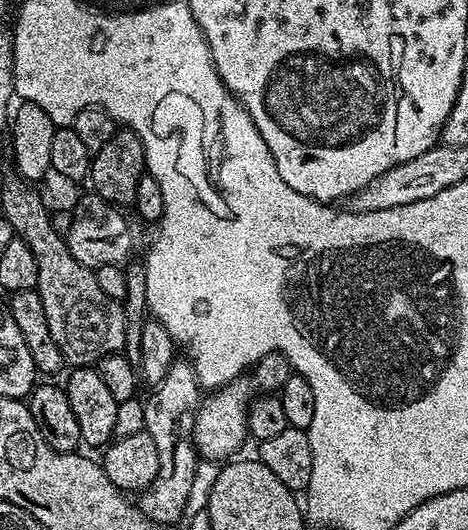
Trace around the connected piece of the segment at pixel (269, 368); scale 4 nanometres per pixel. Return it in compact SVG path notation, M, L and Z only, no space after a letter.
M268 353L261 361L256 362L250 375L238 376L228 385L211 390L201 400L200 408L196 410L192 443L196 447L197 454L201 458L217 463L239 454L236 452L239 451L240 444L243 443L244 437L246 439L249 436L248 409L250 402L257 396L258 391L279 390L289 376L288 360L281 353Z

